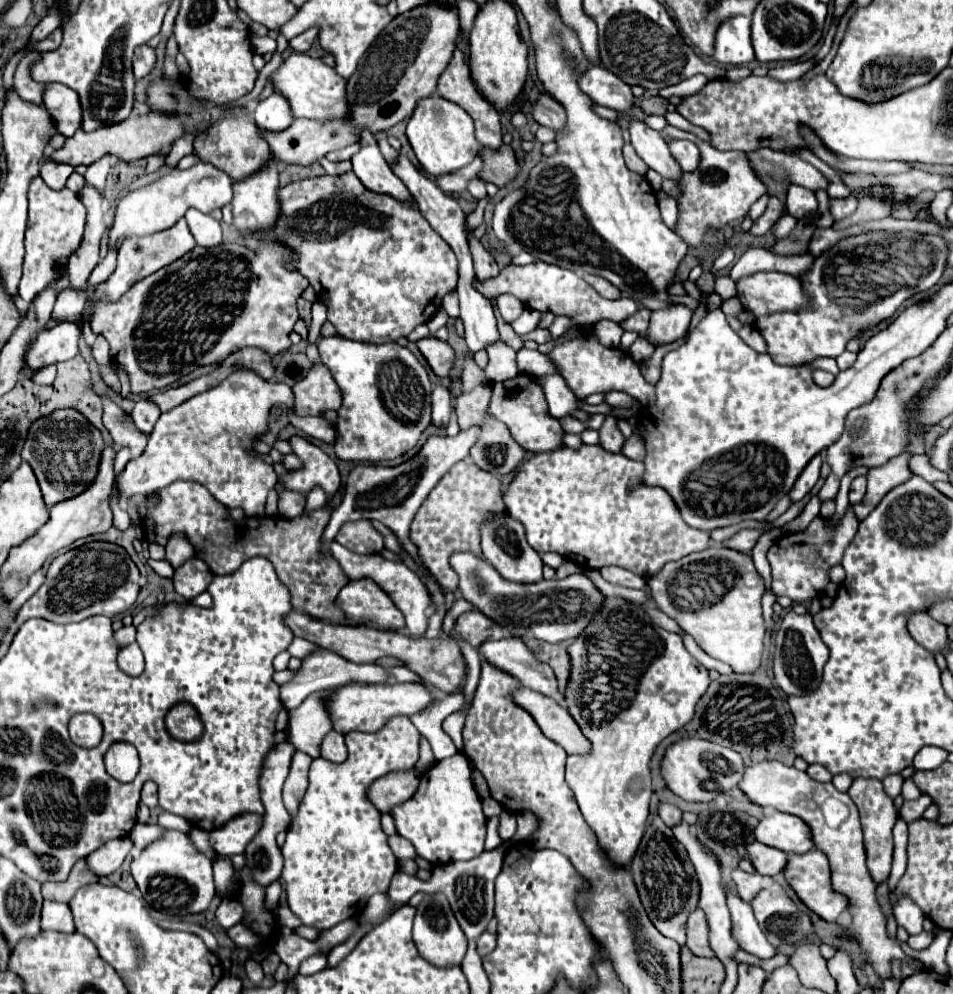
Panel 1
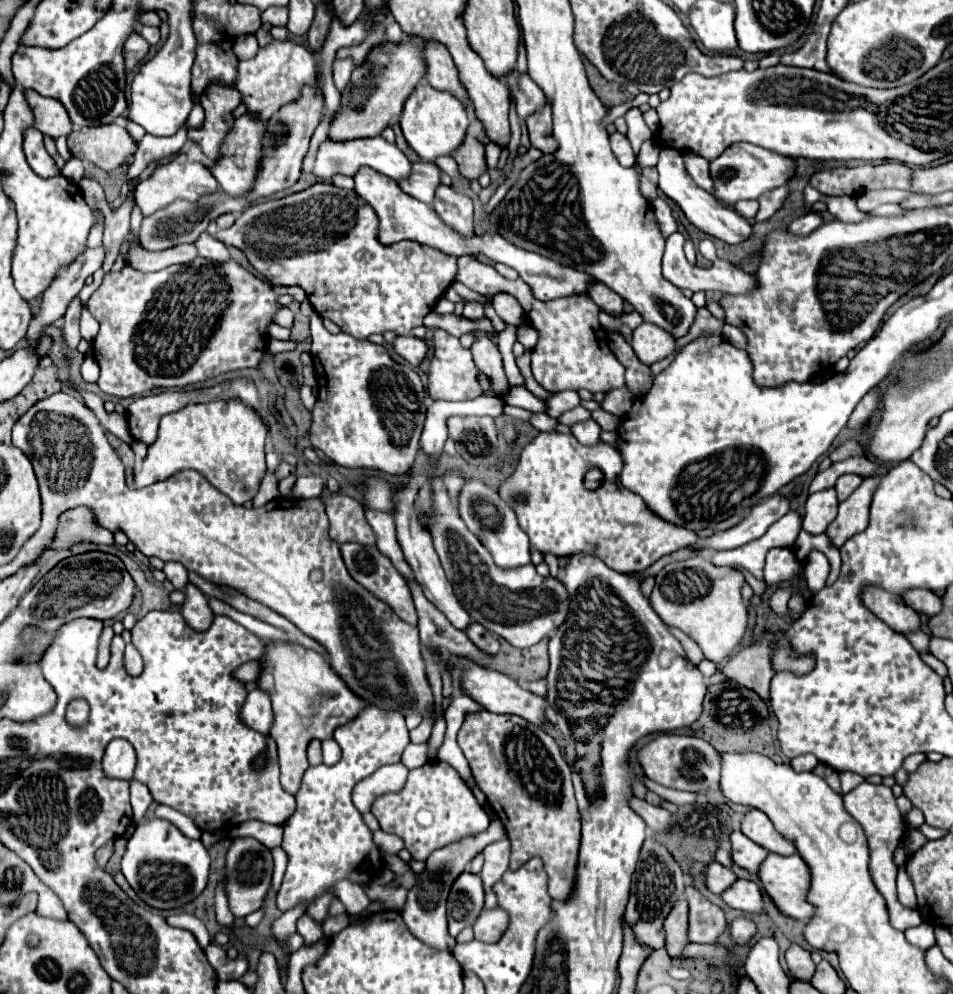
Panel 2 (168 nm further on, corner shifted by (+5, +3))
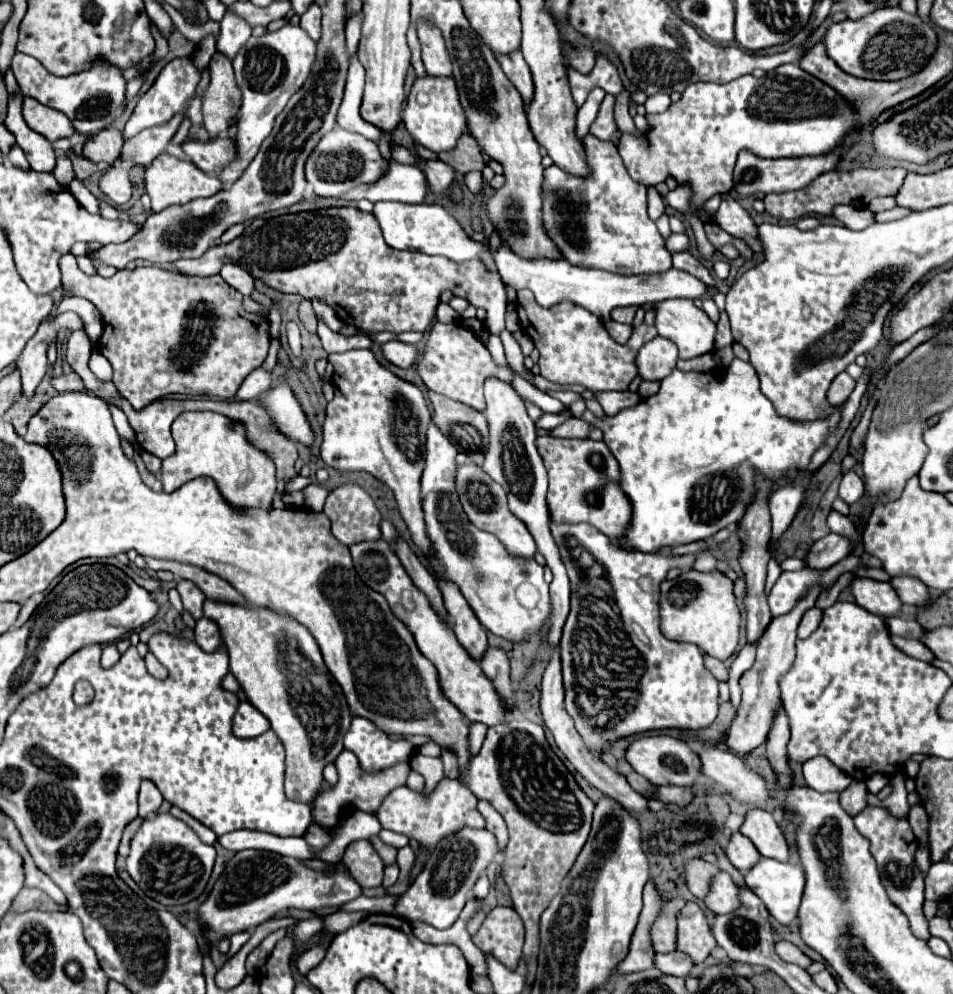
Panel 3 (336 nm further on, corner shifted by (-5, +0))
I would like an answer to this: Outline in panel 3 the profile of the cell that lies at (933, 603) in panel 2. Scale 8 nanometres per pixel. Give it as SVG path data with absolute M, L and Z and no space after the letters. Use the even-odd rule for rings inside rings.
M898 576L892 578L890 584L894 586L894 590L898 592L900 600L904 604L912 604L912 606L926 606L930 604L930 590L926 588L926 584L922 584L918 578L910 578L910 576Z

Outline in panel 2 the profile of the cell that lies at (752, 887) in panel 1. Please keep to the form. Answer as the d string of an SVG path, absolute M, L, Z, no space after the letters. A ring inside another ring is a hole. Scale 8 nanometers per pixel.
M716 861L708 863L708 867L706 867L706 887L712 893L720 895L724 889L728 889L728 885L732 885L732 881L736 881L736 875L728 867L724 867Z

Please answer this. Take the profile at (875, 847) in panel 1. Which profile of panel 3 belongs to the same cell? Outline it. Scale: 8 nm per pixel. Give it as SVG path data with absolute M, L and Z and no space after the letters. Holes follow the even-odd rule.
M866 806L858 816L854 816L854 824L862 836L870 840L870 852L876 858L878 872L882 878L882 884L888 892L888 898L908 916L910 928L914 936L928 940L928 922L922 914L922 904L924 904L924 876L914 870L914 852L916 852L916 838L912 834L912 828L908 824L908 818L896 818L888 808L882 806Z

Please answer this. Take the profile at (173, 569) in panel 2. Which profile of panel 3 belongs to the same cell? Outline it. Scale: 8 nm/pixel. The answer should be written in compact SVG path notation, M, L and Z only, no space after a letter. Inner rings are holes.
M180 580L176 590L180 592L180 598L182 598L182 604L184 608L198 620L202 616L202 602L204 602L204 596L202 592L198 592L198 588L194 588L194 584L190 584L190 580Z

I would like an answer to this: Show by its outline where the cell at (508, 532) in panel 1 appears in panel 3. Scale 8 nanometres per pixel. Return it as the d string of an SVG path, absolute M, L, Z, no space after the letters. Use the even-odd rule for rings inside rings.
M466 464L466 466L458 466L456 488L458 488L460 502L462 502L462 506L464 506L464 512L468 514L468 520L470 520L476 528L494 534L494 536L504 544L504 548L510 552L510 556L534 558L534 554L536 554L534 538L530 536L526 524L522 524L522 520L514 518L514 514L510 512L506 492L502 490L502 486L500 486L498 482L490 480L490 476L486 476L486 472L482 472L480 466L476 466L476 464Z

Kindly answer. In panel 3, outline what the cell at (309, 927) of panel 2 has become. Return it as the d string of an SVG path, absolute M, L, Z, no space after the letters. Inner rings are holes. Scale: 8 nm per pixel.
M320 944L312 946L310 950L306 950L306 952L296 960L296 966L298 966L300 974L302 974L302 976L306 976L310 968L314 968L316 964L320 964L320 962L322 962L324 954L326 954L326 948L324 948L324 946L320 946Z

